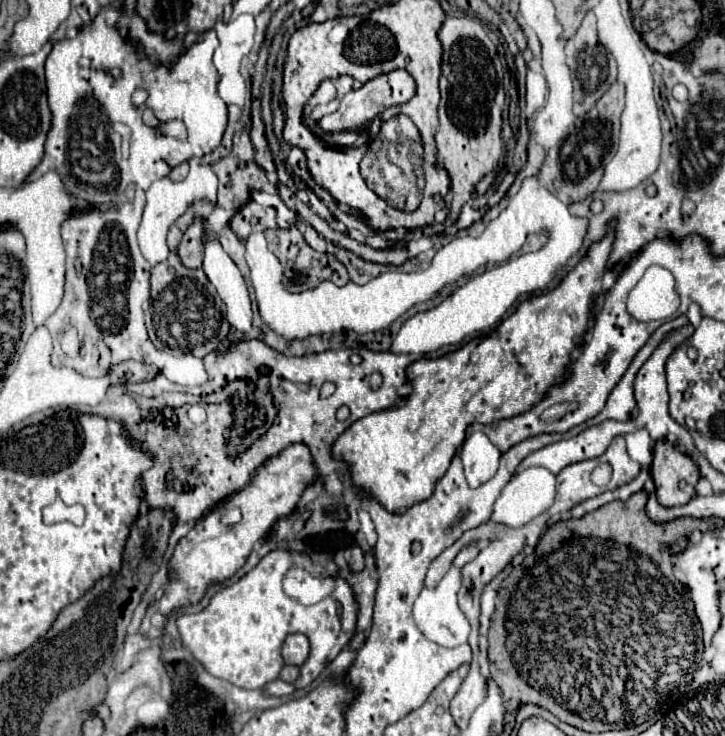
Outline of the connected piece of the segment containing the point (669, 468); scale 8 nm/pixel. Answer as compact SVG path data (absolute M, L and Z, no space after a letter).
M659 441L655 445L651 479L655 483L659 505L687 505L687 501L695 497L695 485L699 477L697 465L679 449L671 447L667 441Z

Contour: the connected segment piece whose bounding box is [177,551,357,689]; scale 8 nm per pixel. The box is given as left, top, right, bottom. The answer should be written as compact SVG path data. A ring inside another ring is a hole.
M273 551L269 553L247 577L243 577L239 583L221 589L219 593L213 595L209 607L201 613L195 615L181 615L177 619L177 627L183 639L183 645L195 655L195 659L215 677L221 677L225 681L231 681L237 687L243 689L261 689L267 683L275 681L279 677L279 671L283 667L283 657L281 657L281 645L283 639L289 633L303 633L311 641L311 649L319 651L319 673L339 655L339 651L349 643L349 639L355 633L355 617L357 617L357 605L353 591L349 585L341 579L335 583L335 589L329 597L315 605L303 605L297 599L289 597L283 591L283 577L289 567L309 567L311 555L303 553L289 553L289 551Z

